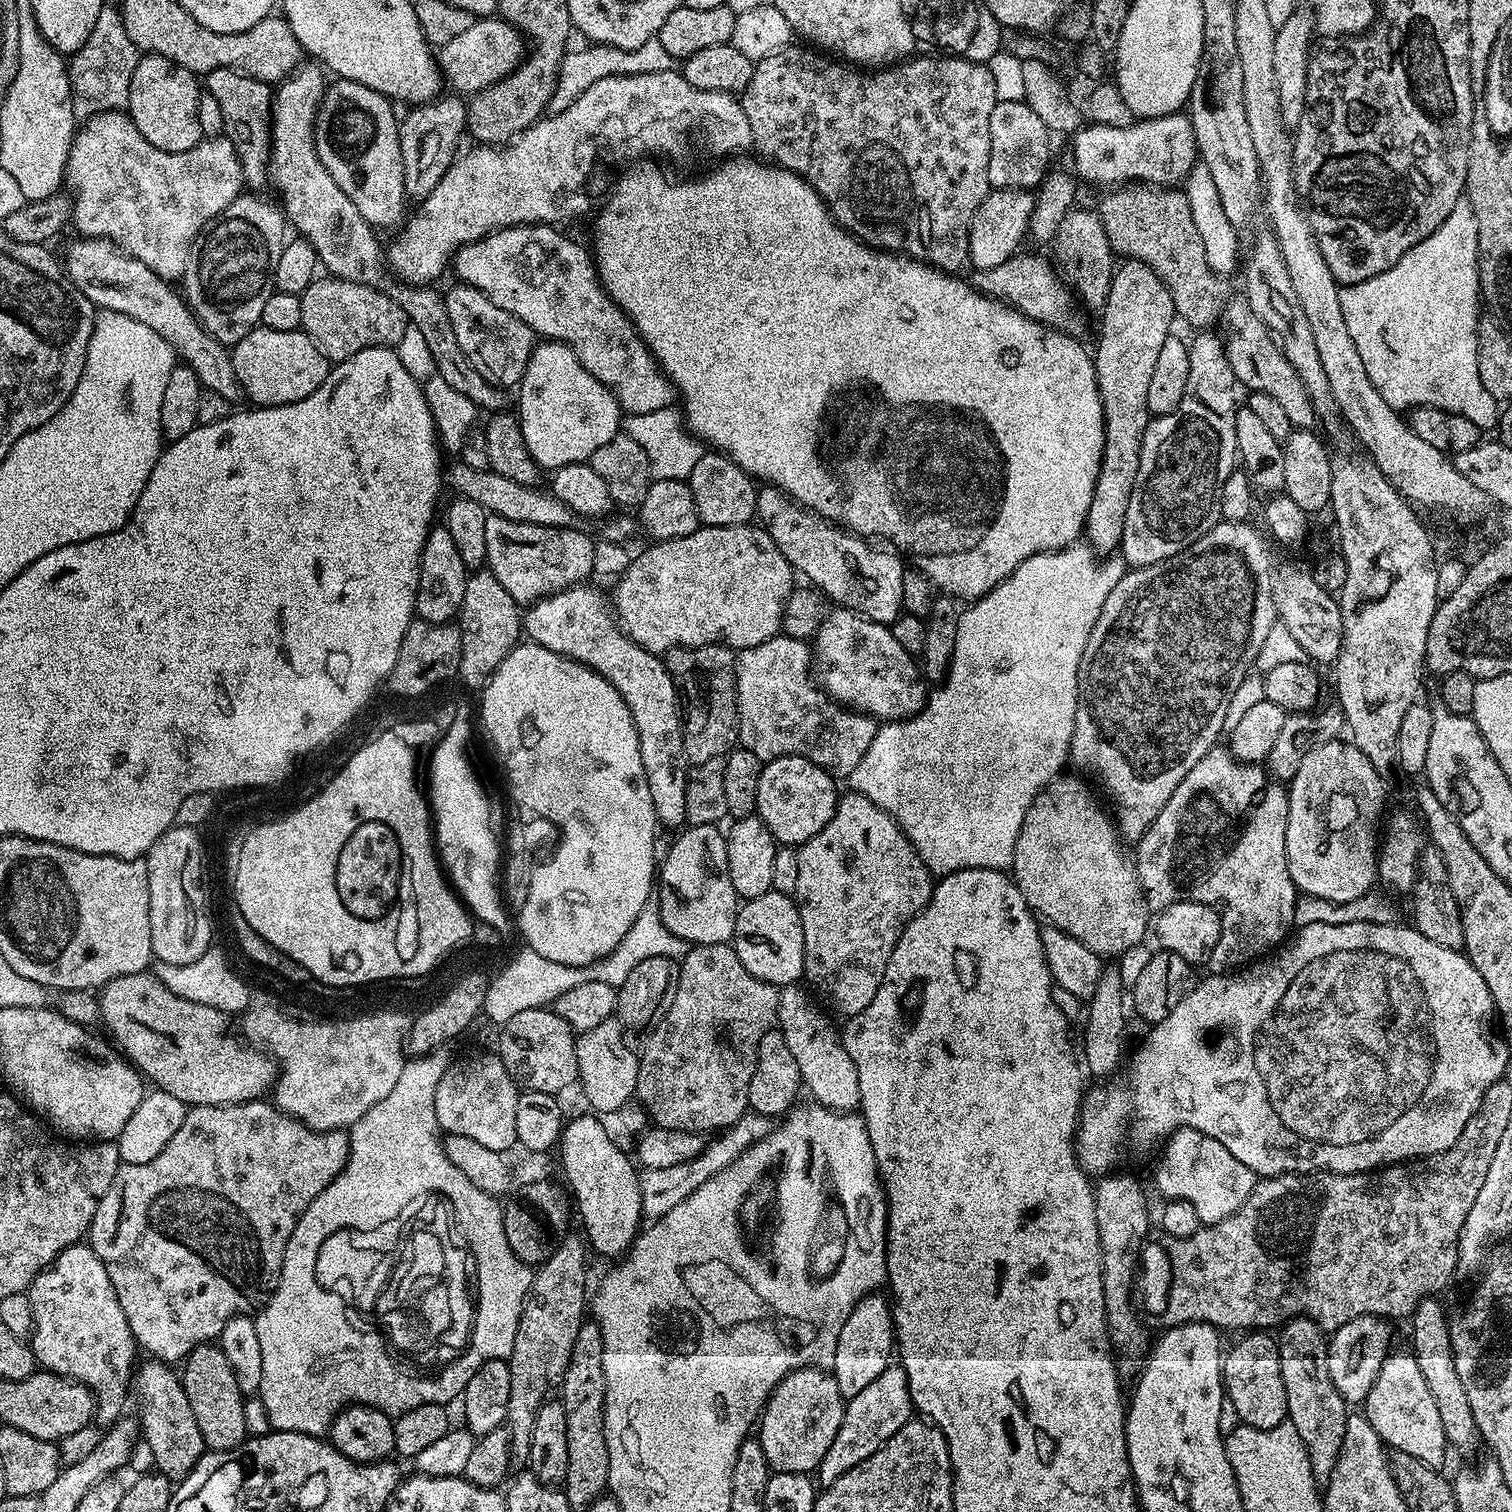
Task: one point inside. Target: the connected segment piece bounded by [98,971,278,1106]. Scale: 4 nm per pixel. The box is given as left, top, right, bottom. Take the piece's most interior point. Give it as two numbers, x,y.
187,1049

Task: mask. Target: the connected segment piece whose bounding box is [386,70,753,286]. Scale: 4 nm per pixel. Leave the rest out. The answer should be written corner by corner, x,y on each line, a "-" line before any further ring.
669,70
667,72
655,72
654,74
634,74
633,76
607,76
606,78
602,78
598,82
594,82
594,86
590,86
590,90
586,90
579,98
577,98
572,105
567,108
566,110
562,110
561,112
553,112
547,118
541,118
536,121
535,124
532,124
528,129
524,132
520,132
519,135
516,136
516,139
503,145
503,146
472,146
476,148
472,148
469,150
468,153
457,155
456,159
453,160
452,165
450,166
450,170
446,170
446,174
442,174
442,182
438,182
438,186
434,186
434,190
430,190
430,194
425,198
425,200
419,201
418,207
420,208
417,210
416,213
409,215
407,217
406,223
403,225
402,231
399,233
401,234
400,237
397,238
396,241
393,242
392,245
387,245
386,248
386,264
387,267
390,269
391,275
395,277
395,279
405,283
405,284
415,284
417,286
428,286
431,285
433,282
432,280
436,280
439,278
440,275
443,274
444,271
449,271
450,265
453,263
454,257
456,255
456,251
459,250
462,246
466,246
470,242
474,242
475,240
481,240
483,236
488,236
492,232
497,232
499,228
516,228
519,224
546,224
549,226
560,226
563,225
563,220
572,220
575,216
580,216
583,214
584,211
587,210
588,207
591,206
592,200
590,197
584,193
584,183
588,180
588,175
592,172
592,167
596,164
596,155
599,154
600,148
604,152
613,152
614,155
617,156
620,160
632,160
628,162
636,162
639,161
641,158
660,158
656,156
669,156
670,159
673,160
676,164
696,164
699,160
712,160
711,162
720,162
723,161
725,158
732,158
735,157
737,154
744,154
747,148
751,149
753,147
752,142
752,131
750,130
750,121
746,119
746,114
742,110
742,106
740,105
739,99
731,92
715,92
714,90
700,90
696,86
692,86
689,82
687,82
686,78
681,75
679,71
676,70

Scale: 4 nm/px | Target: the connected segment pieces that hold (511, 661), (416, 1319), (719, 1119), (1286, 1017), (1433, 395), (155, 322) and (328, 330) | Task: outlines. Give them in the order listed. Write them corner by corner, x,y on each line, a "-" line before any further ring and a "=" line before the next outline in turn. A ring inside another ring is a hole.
521,642
510,650
510,654
506,654
496,673
484,685
482,695
484,697
480,700
480,716
484,719
484,728
492,739
491,747
494,752
504,752
504,760
508,760
508,772
512,772
512,784
516,788
516,796
524,796
524,804
536,804
540,812
556,816
560,824
568,824
568,840
564,840
560,856
556,856
556,860
552,860
548,868
540,868
540,872
534,872
528,905
524,908
523,918
518,921
518,928
524,935
523,943
538,954
542,954
542,958
550,958
550,962
562,962
566,966
585,968
586,965
594,964
609,956
614,946
618,946
618,942
626,938
626,930
634,926
634,918
638,918
642,906
646,906
646,902
653,895
654,881
658,876
658,852
656,856
658,821
654,802
650,802
648,779
640,757
638,730
634,726
630,706
626,706
622,694
618,694
618,690
614,690
614,686
610,686
610,682
606,682
606,678
602,678
602,674
598,674
593,668
587,668
585,664
531,642
=
447,1047
436,1048
433,1052
427,1052
425,1056
412,1056
405,1064
402,1066
402,1074
398,1074
398,1082
394,1086
394,1090
390,1090
390,1094
386,1094
386,1098
382,1098
382,1102
378,1102
374,1106
370,1106
370,1110
366,1114
362,1114
362,1118
358,1118
358,1122
354,1122
351,1126
350,1131
348,1132
348,1145
350,1146
350,1154
348,1155
348,1161
346,1162
346,1166
341,1172
338,1174
338,1178
334,1178
334,1182
330,1182
330,1186
326,1186
326,1190
322,1190
322,1194
318,1194
318,1198
314,1198
314,1202
310,1202
310,1206
304,1213
302,1214
302,1218
298,1222
298,1226
294,1226
294,1234
290,1234
290,1242
286,1242
286,1250
284,1251
284,1261
282,1262
282,1270
280,1271
280,1277
278,1278
278,1282
276,1283
276,1290
272,1293
271,1296
268,1297
267,1300
264,1301
262,1307
255,1313
254,1319
256,1321
256,1329
258,1330
258,1342
262,1345
262,1386
260,1387
260,1391
258,1393
258,1399
263,1402
266,1406
266,1414
268,1415
269,1425
275,1431
278,1432
297,1432
298,1434
306,1434
307,1436
318,1436
321,1438
327,1437
329,1433
332,1431
332,1423
334,1422
334,1418
337,1414
343,1410
343,1408
347,1408
353,1404
365,1404
368,1408
377,1408
380,1412
382,1412
382,1406
388,1406
388,1404
392,1404
392,1406
396,1406
396,1404
404,1404
404,1402
410,1402
410,1404
414,1406
422,1406
423,1404
442,1404
445,1406
451,1405
451,1400
461,1395
465,1386
470,1382
470,1378
474,1378
474,1374
478,1370
478,1366
482,1366
486,1362
490,1362
491,1360
502,1360
505,1359
512,1354
512,1347
514,1346
514,1334
518,1334
518,1322
520,1321
520,1315
522,1314
522,1310
524,1309
524,1299
528,1297
528,1291
532,1288
532,1277
534,1275
533,1269
529,1267
529,1265
524,1264
517,1258
514,1254
514,1250
510,1248
510,1242
506,1240
506,1234
504,1233
504,1210
501,1204
501,1201
497,1199
495,1196
491,1196
490,1194
486,1194
486,1190
478,1190
478,1186
474,1186
474,1182
470,1182
470,1178
466,1178
466,1174
462,1174
462,1170
458,1170
458,1166
454,1166
454,1162
450,1162
450,1158
446,1158
446,1154
444,1153
444,1145
438,1139
436,1140
436,1132
438,1133
438,1117
436,1111
434,1110
434,1098
436,1097
436,1091
438,1090
438,1082
442,1082
442,1078
444,1077
444,1072
448,1069
448,1065
450,1063
450,1057
448,1057
449,1049
-
424,1188
440,1188
440,1192
448,1192
448,1196
452,1196
452,1200
456,1200
456,1208
453,1212
460,1212
460,1224
464,1224
464,1232
468,1232
468,1240
472,1240
472,1248
476,1248
476,1253
474,1253
474,1260
452,1260
452,1262
456,1262
456,1264
452,1264
452,1268
450,1268
450,1276
452,1276
452,1280
450,1280
450,1284
476,1284
476,1295
478,1297
476,1301
476,1320
446,1320
446,1316
438,1316
436,1312
444,1312
444,1310
432,1310
430,1306
418,1306
418,1302
412,1303
410,1306
394,1306
394,1311
391,1313
392,1317
396,1320
410,1320
412,1322
412,1336
408,1336
408,1340
412,1338
414,1342
412,1342
412,1346
416,1346
416,1348
436,1348
436,1358
434,1360
412,1360
412,1346
408,1346
408,1350
406,1350
406,1364
404,1362
398,1362
396,1364
402,1364
402,1368
397,1369
394,1362
390,1362
390,1354
388,1353
388,1349
384,1346
384,1337
381,1335
379,1331
376,1332
372,1328
368,1328
365,1332
348,1332
348,1320
351,1321
353,1319
353,1314
350,1310
346,1310
346,1302
342,1298
342,1294
340,1291
336,1291
334,1289
328,1289
326,1286
322,1286
317,1279
317,1271
315,1269
315,1262
317,1261
316,1249
322,1246
322,1242
326,1240
328,1232
336,1231
336,1228
340,1228
340,1224
345,1224
346,1226
355,1226
360,1228
372,1228
372,1224
380,1224
380,1220
388,1220
388,1216
392,1216
392,1212
396,1212
396,1208
400,1208
400,1204
404,1204
404,1200
408,1200
408,1196
416,1196
416,1192
424,1192
=
731,943
727,944
698,944
689,947
688,953
679,961
680,977
678,978
678,990
674,994
674,1002
670,1002
670,1010
661,1018
660,1023
652,1029
647,1037
648,1045
644,1053
639,1053
640,1069
638,1070
638,1086
635,1099
642,1105
647,1113
647,1119
657,1128
669,1128
670,1130
686,1130
687,1132
699,1132
701,1134
719,1133
737,1124
749,1111
748,1095
750,1094
751,1078
754,1077
756,1055
762,1036
774,1028
779,1014
779,996
781,989
775,984
767,984
762,978
754,978
746,966
738,958
736,949
=
1306,924
1283,946
1247,965
1239,974
1205,975
1205,980
1193,986
1190,994
1186,994
1162,1022
1147,1029
1144,1045
1132,1056
1128,1084
1121,1088
1092,1088
1089,1092
1087,1089
1080,1106
1075,1138
1080,1167
1092,1178
1109,1175
1117,1167
1116,1159
1120,1156
1128,1124
1135,1120
1136,1144
1140,1148
1155,1149
1179,1128
1193,1128
1222,1142
1242,1166
1260,1178
1283,1176
1286,1172
1371,1172
1417,1158
1439,1156
1453,1148
1466,1122
1478,1110
1486,1090
1505,1079
1509,1045
1500,1042
1497,1048
1492,1048
1484,1033
1484,1020
1494,1016
1492,995
1467,955
1455,948
1438,946
1438,942
1423,936
1415,926
1403,928
1402,924
=
1461,198
1450,210
1450,218
1430,234
1418,246
1414,246
1390,270
1378,274
1361,284
1350,284
1340,288
1340,305
1342,314
1346,318
1346,330
1350,330
1350,338
1354,338
1354,346
1358,346
1358,358
1362,358
1362,366
1366,366
1366,374
1370,374
1370,382
1382,394
1384,401
1397,410
1413,410
1420,405
1428,405
1434,408
1442,408
1447,412
1455,412
1464,415
1474,422
1476,427
1481,430
1492,430
1496,426
1498,415
1498,402
1486,394
1486,386
1482,386
1482,378
1478,378
1478,338
1476,332
1480,329
1482,319
1482,297
1480,295
1480,275
1478,274
1478,218
1474,218
1474,210
1468,204
1467,199
=
76,238
68,253
62,256
62,264
73,286
82,290
97,309
126,314
144,326
150,326
150,330
161,336
172,347
173,353
179,359
181,356
184,359
181,361
194,370
207,391
222,394
222,398
233,402
245,399
238,374
234,374
231,351
202,327
187,299
177,289
176,293
169,281
154,274
146,262
138,262
138,258
126,254
110,240
=
317,278
300,293
302,322
300,328
318,346
330,362
339,362
367,348
395,349
409,328
408,316
385,292
379,292
359,280

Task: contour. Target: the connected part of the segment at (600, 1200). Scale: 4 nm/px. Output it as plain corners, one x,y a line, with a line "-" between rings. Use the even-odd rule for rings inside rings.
596,1114
587,1115
576,1116
573,1120
571,1117
565,1123
558,1145
560,1164
568,1179
567,1187
575,1211
576,1208
580,1211
580,1220
584,1223
583,1235
591,1251
593,1248
600,1256
620,1258
632,1247
633,1240
642,1228
640,1220
644,1216
644,1207
638,1168
630,1159
629,1153
610,1140
604,1120

